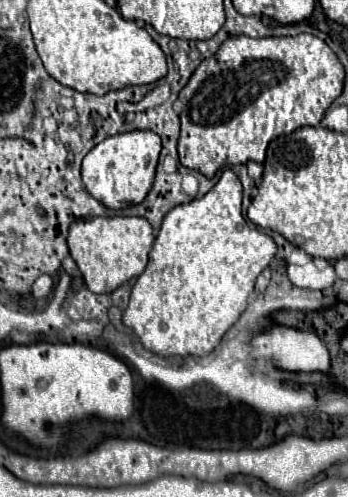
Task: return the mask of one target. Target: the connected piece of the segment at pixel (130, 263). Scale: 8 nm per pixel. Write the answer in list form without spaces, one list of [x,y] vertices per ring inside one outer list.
[[[99,216],[73,222],[67,244],[87,288],[95,294],[111,294],[123,282],[137,278],[145,270],[153,240],[153,228],[141,216]]]

